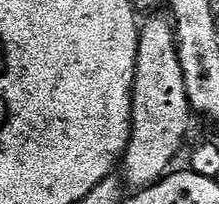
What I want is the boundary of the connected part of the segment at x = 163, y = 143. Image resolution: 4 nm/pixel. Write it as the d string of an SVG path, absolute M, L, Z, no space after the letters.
M153 16L151 19L148 19L148 20L153 19L153 21L148 21L148 22L145 23L145 25L144 25L144 22L143 22L142 28L140 29L140 42L138 43L138 59L136 60L136 78L134 79L134 83L132 84L132 134L130 135L130 139L128 140L128 149L126 150L126 152L124 152L124 156L122 158L122 173L123 173L123 176L125 178L127 178L127 180L129 182L130 182L130 180L137 181L137 183L138 183L137 186L140 186L140 187L155 185L156 182L159 181L161 177L165 176L165 174L167 174L169 172L169 170L171 170L173 168L172 160L174 160L175 157L179 155L180 148L182 148L183 145L184 145L184 136L186 136L187 133L188 133L188 113L190 114L190 106L189 106L189 103L188 103L188 96L186 95L186 83L182 79L182 63L180 63L178 61L178 51L176 50L176 30L174 28L171 20L164 18L164 21L163 21L162 18L160 18L160 17L155 18L155 17L156 16Z

